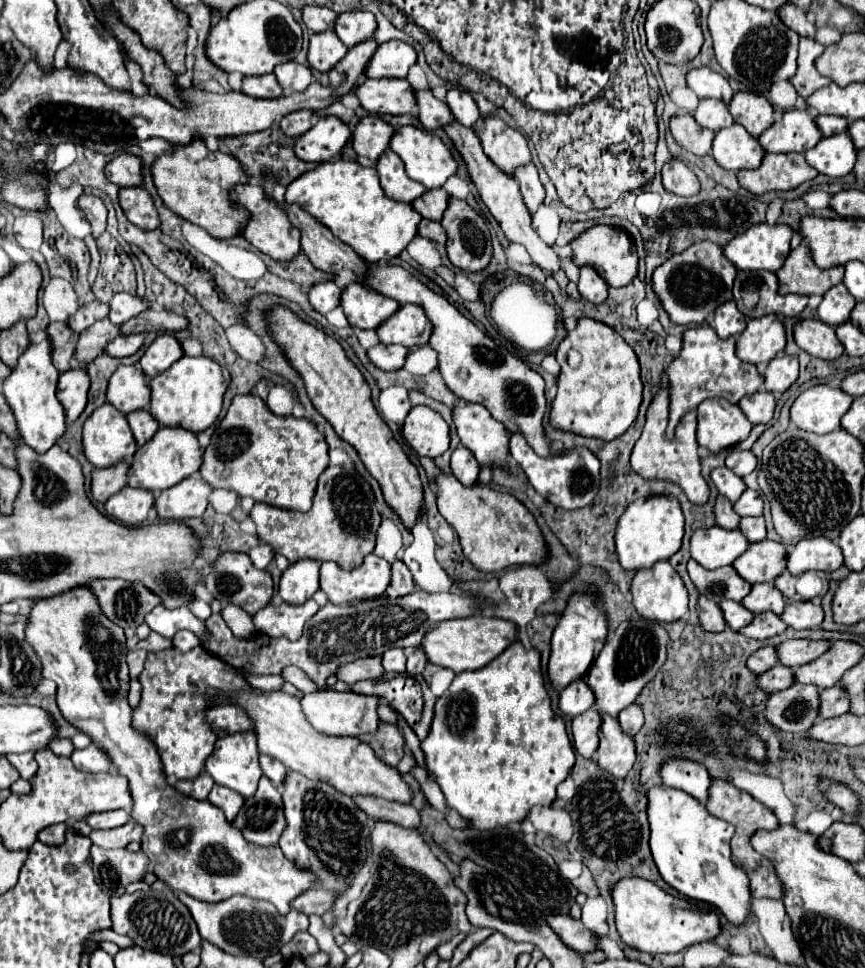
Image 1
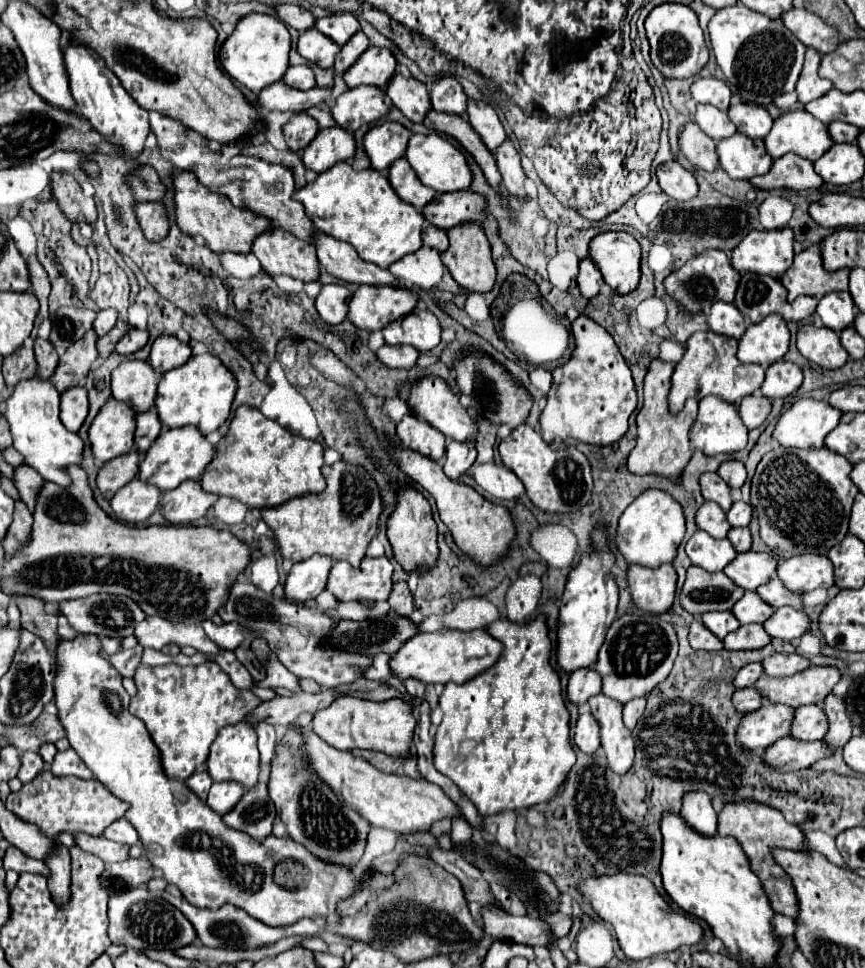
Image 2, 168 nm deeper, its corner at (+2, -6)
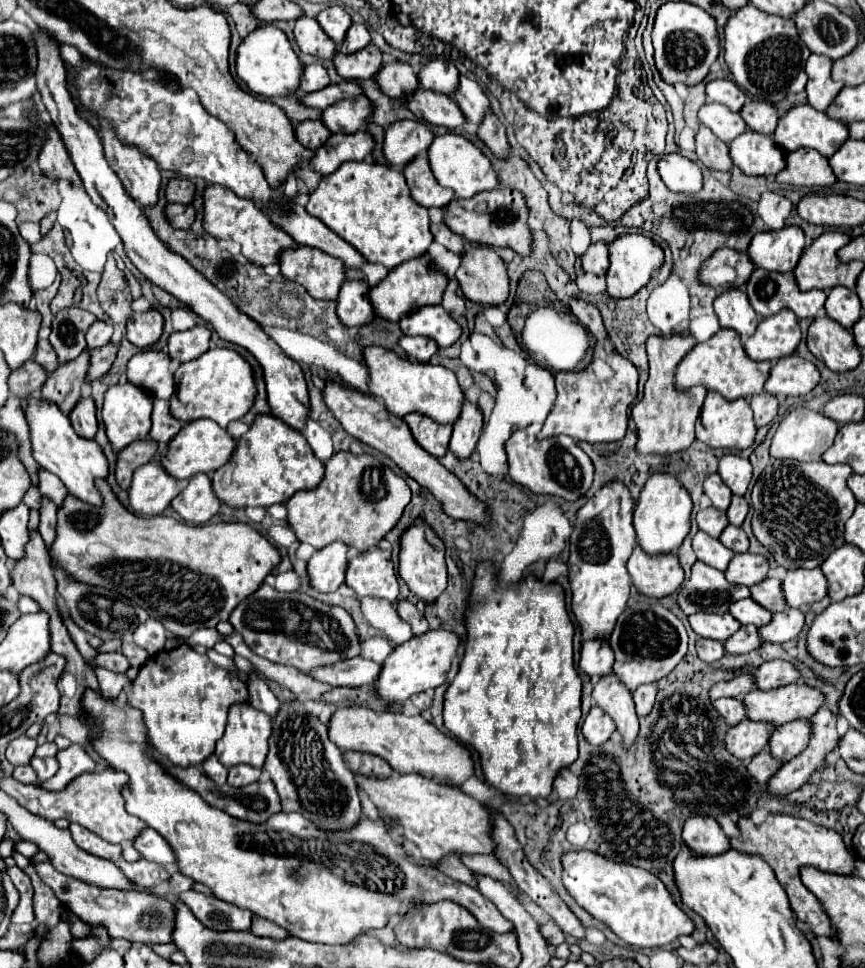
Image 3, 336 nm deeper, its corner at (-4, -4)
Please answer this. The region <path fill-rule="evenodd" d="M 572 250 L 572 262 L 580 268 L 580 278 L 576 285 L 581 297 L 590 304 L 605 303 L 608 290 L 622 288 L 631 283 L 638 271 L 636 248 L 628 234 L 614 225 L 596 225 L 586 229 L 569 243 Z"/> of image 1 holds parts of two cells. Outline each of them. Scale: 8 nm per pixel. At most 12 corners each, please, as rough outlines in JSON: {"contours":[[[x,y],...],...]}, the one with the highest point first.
{"contours":[[[614,225],[569,243],[572,262],[622,288],[638,271],[636,248]],[[583,266],[576,285],[590,304],[605,303],[610,288],[593,270]]]}

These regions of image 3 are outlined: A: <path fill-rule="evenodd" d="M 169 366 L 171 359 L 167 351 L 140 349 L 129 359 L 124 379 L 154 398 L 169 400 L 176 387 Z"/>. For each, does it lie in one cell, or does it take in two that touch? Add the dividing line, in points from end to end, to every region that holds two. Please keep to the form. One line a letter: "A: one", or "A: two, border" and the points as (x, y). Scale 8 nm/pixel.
A: one

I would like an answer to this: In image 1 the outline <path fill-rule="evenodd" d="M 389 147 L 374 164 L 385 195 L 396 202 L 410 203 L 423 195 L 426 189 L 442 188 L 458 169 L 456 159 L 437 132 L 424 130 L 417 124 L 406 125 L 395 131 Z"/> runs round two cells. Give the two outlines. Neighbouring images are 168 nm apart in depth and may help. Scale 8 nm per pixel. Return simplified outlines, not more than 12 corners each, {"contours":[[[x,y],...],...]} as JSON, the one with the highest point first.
{"contours":[[[417,124],[393,133],[389,147],[406,174],[442,188],[458,163],[437,132]],[[385,150],[374,164],[388,198],[410,203],[426,191]]]}

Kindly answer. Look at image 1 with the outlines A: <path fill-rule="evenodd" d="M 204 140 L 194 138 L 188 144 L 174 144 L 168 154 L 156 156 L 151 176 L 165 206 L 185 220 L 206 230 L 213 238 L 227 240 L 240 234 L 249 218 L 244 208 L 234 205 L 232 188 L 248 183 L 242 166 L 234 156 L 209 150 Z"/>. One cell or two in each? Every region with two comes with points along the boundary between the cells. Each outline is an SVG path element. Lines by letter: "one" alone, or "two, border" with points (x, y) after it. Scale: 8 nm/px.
A: one

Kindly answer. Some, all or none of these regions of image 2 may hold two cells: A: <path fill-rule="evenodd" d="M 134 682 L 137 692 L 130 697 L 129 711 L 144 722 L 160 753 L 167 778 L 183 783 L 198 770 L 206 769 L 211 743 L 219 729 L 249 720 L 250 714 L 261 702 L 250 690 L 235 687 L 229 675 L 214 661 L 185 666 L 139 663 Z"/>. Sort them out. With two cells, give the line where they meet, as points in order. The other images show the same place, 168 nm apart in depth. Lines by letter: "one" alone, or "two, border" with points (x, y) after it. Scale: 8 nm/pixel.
A: one

